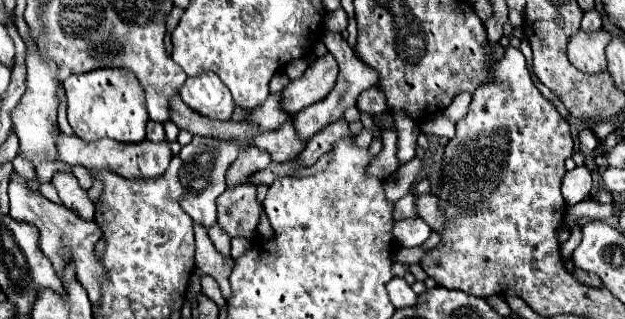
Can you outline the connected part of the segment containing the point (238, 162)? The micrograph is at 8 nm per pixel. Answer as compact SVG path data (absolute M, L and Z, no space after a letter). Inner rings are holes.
M250 146L244 152L240 152L240 156L228 168L228 172L226 172L226 184L228 186L246 184L252 174L256 174L258 170L264 170L268 164L270 164L268 152L264 152L264 150L256 148L256 146Z

